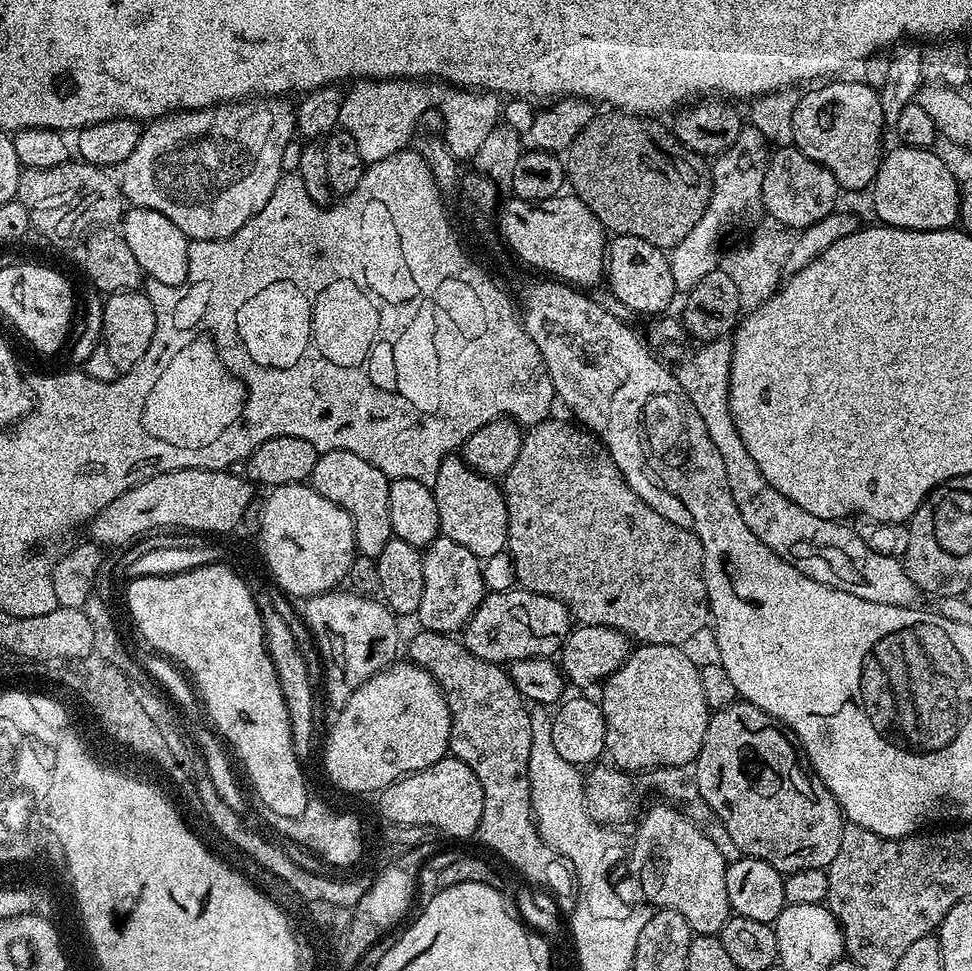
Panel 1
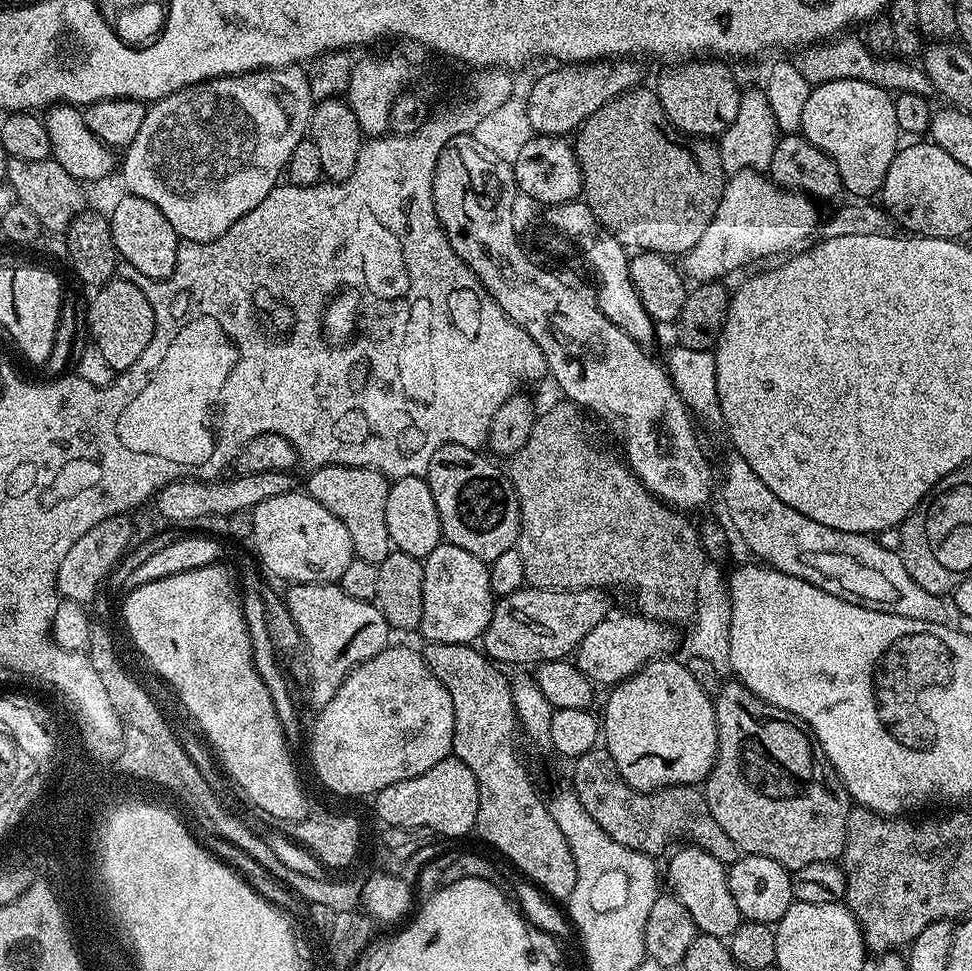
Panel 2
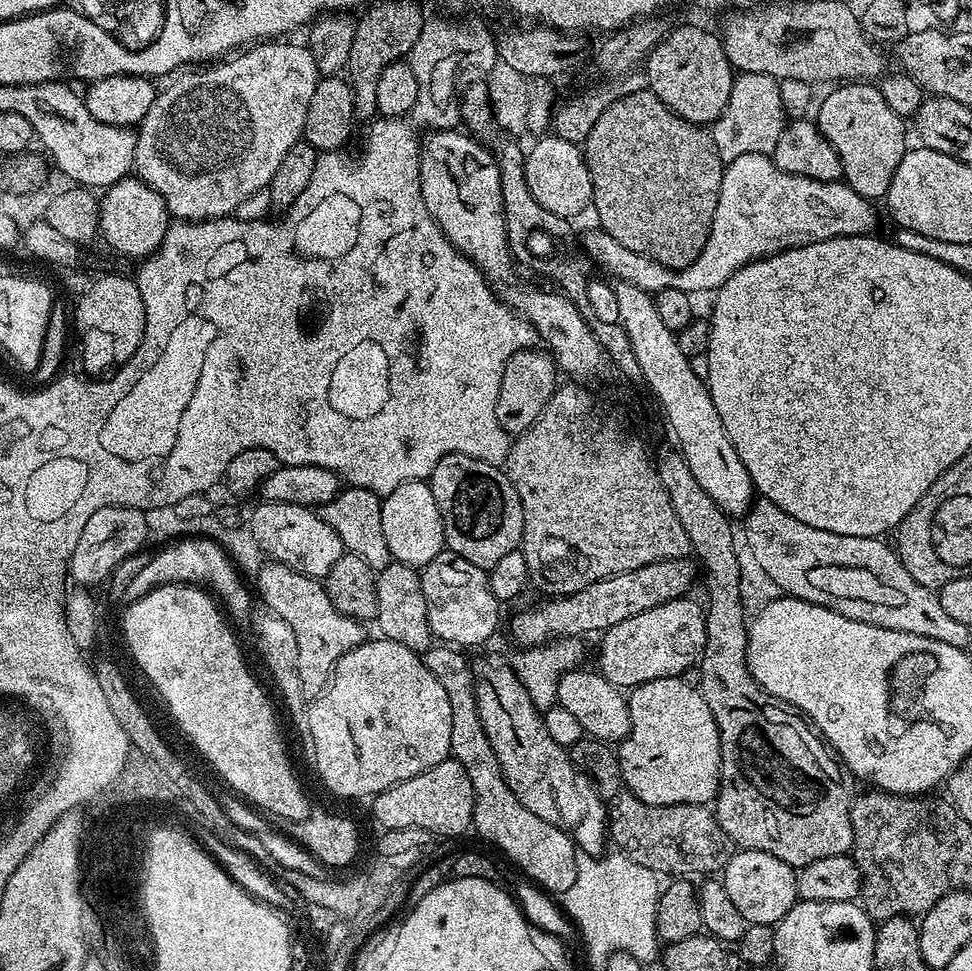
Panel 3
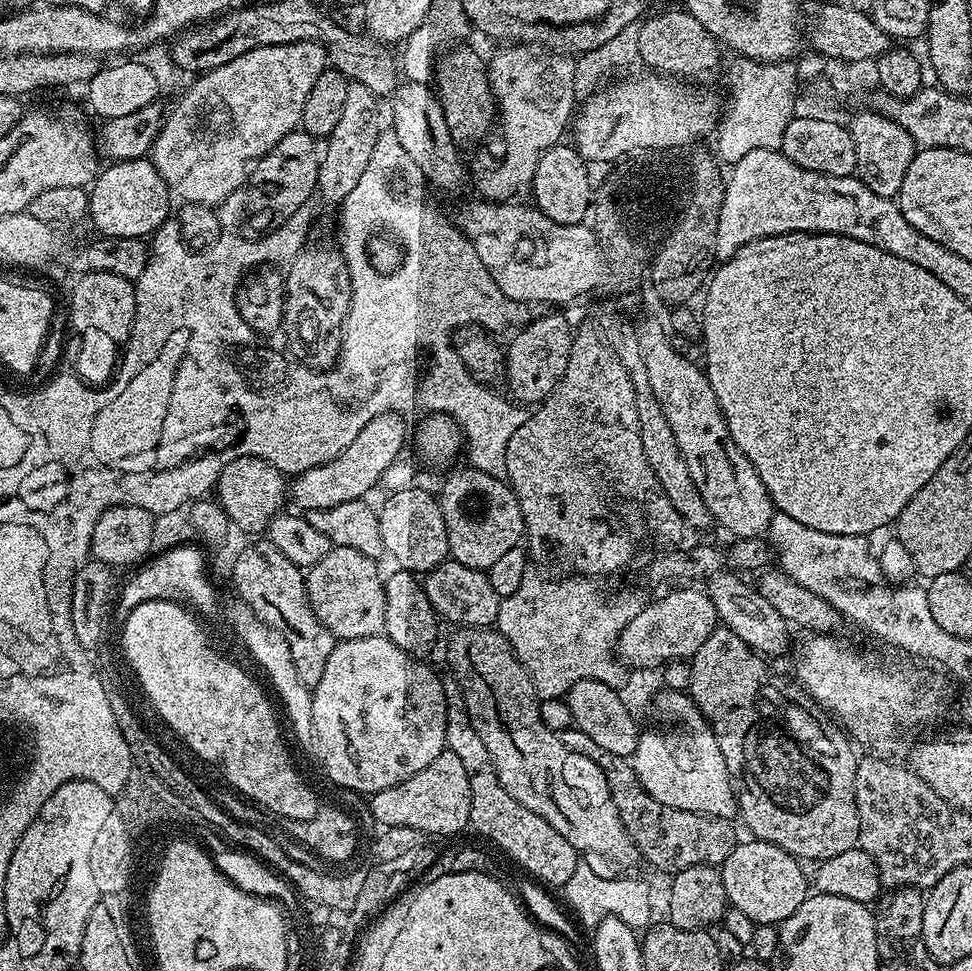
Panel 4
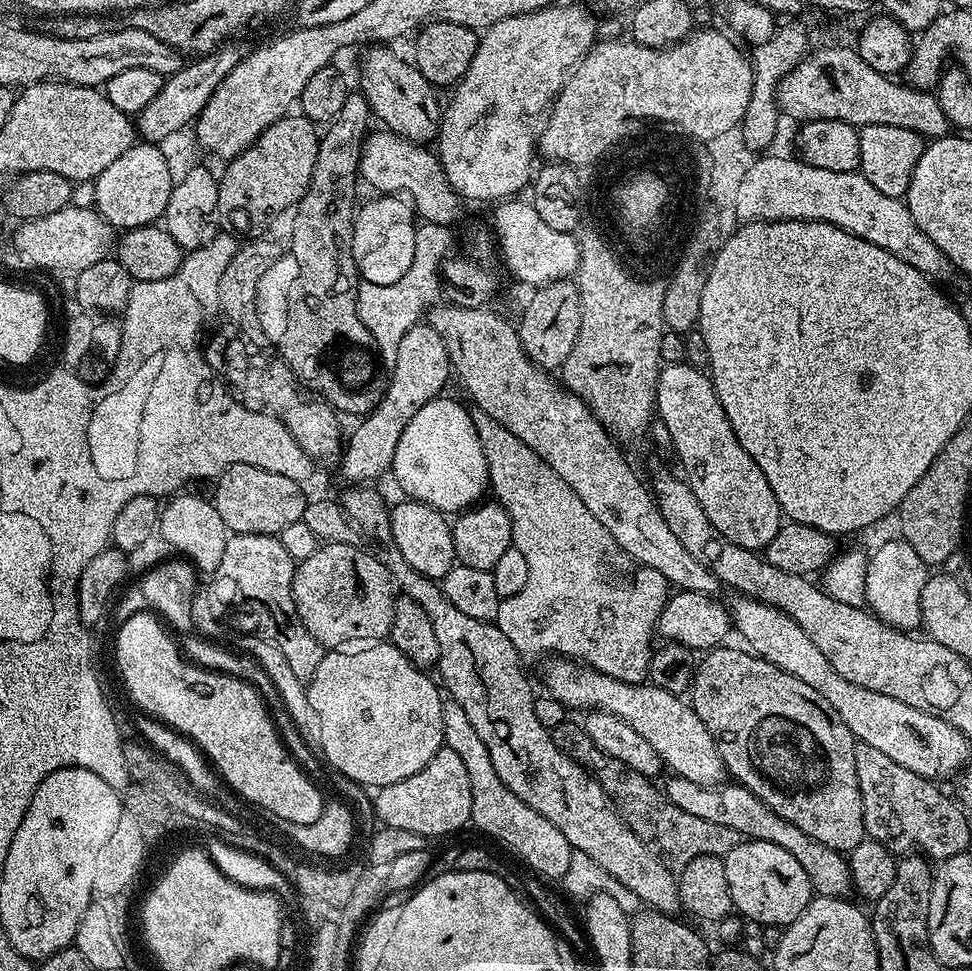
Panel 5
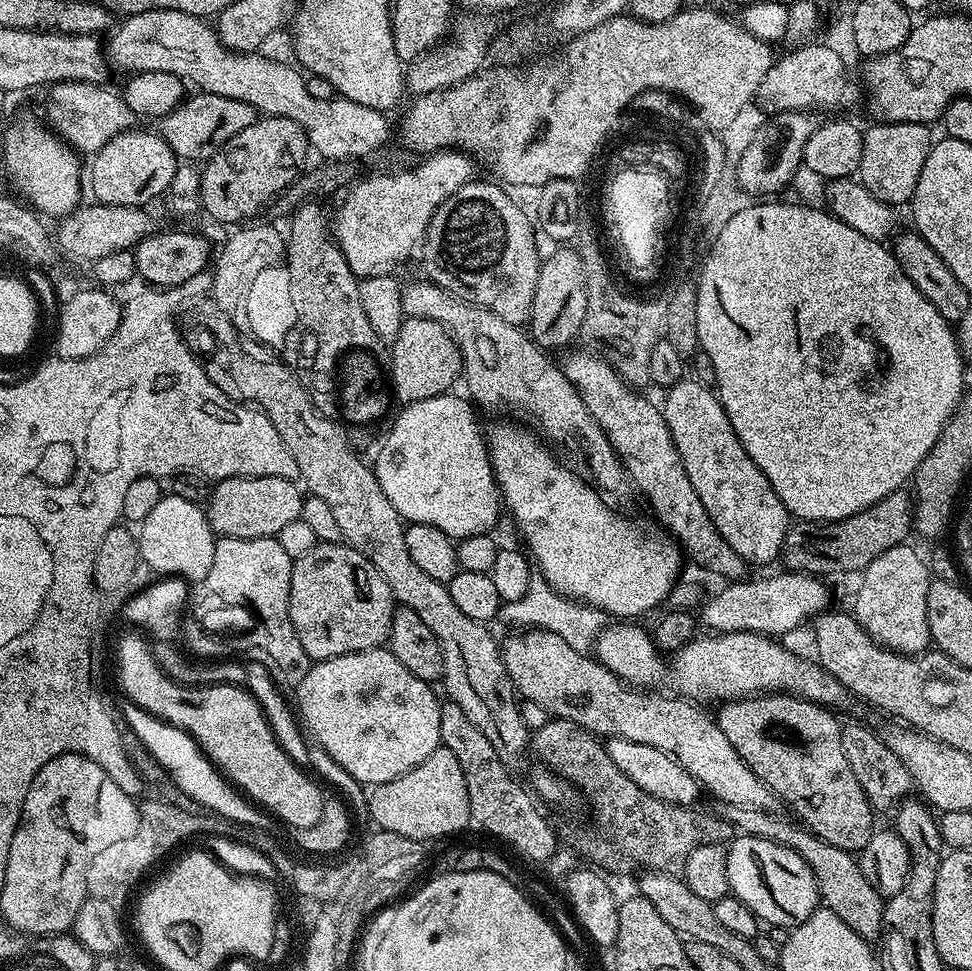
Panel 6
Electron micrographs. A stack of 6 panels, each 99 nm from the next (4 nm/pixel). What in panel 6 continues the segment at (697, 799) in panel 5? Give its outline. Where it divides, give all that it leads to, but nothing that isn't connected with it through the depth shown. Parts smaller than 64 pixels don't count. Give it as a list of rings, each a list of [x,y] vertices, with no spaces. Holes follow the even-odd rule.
[[[729,807],[726,816],[743,835],[766,838],[770,842],[784,844],[790,850],[797,852],[814,874],[823,907],[838,914],[838,918],[842,918],[854,930],[854,934],[869,942],[879,941],[885,897],[880,896],[878,890],[874,890],[874,886],[870,886],[866,874],[862,874],[859,859],[853,853],[842,850],[838,846],[830,846],[830,842],[815,836],[813,832],[809,832],[793,819],[786,820],[783,817],[785,815],[782,814],[753,808]]]

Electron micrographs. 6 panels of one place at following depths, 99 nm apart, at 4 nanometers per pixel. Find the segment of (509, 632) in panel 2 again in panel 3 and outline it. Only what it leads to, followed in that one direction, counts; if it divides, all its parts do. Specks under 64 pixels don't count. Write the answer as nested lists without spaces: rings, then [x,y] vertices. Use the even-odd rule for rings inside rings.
[[[684,557],[682,559],[660,559],[658,562],[647,563],[646,566],[640,566],[636,570],[624,571],[622,574],[607,576],[606,579],[599,579],[598,582],[591,583],[590,586],[583,587],[582,590],[578,590],[572,595],[553,597],[547,599],[549,601],[540,606],[536,606],[534,608],[530,608],[518,613],[510,622],[510,632],[513,638],[518,643],[520,643],[520,646],[525,648],[536,647],[540,644],[547,644],[551,640],[578,638],[583,636],[582,634],[588,634],[590,632],[597,632],[598,634],[608,631],[609,628],[613,628],[614,625],[618,624],[618,622],[625,621],[626,619],[635,616],[635,614],[640,614],[643,610],[650,610],[653,609],[656,605],[661,605],[662,602],[681,599],[682,597],[685,597],[689,593],[687,592],[687,590],[691,588],[696,578],[696,568],[698,572],[697,563],[689,557]]]

